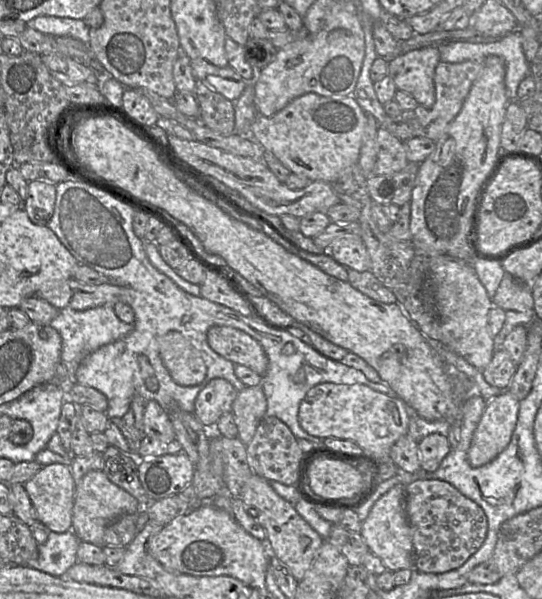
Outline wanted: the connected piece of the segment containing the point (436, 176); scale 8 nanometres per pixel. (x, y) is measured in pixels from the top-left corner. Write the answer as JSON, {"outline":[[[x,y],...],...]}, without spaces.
{"outline":[[[490,55],[458,115],[435,141],[434,151],[419,165],[410,200],[410,241],[428,255],[471,260],[466,241],[477,191],[502,154],[500,134],[510,99],[505,86],[505,61]]]}

